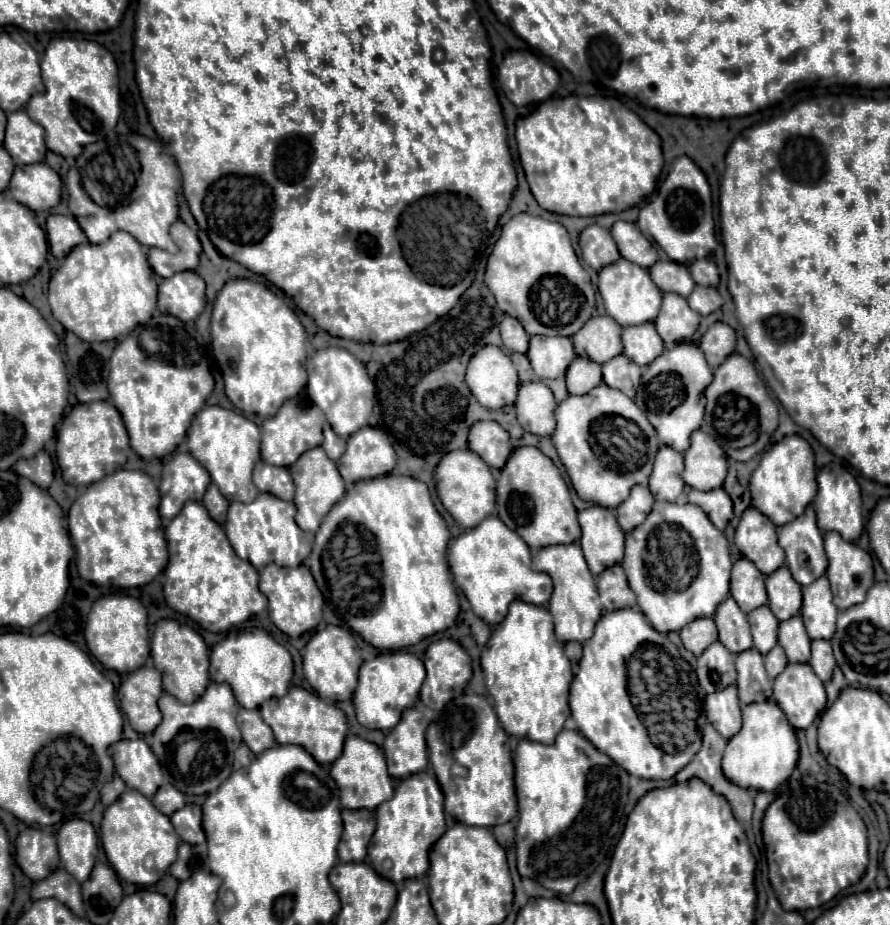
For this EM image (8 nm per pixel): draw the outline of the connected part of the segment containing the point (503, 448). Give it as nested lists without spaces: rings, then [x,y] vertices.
[[[476,422],[470,428],[468,446],[494,470],[502,470],[512,452],[508,432],[498,422]]]

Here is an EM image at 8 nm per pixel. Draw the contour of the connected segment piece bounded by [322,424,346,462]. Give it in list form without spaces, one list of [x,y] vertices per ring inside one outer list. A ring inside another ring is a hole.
[[[326,424],[324,426],[324,442],[322,442],[324,452],[336,462],[340,458],[340,454],[344,454],[344,446],[346,446],[346,440],[340,438],[338,434],[334,434],[330,424]]]

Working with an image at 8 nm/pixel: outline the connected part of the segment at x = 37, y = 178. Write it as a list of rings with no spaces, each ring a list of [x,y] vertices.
[[[44,162],[30,166],[16,166],[12,182],[6,190],[16,202],[28,206],[30,210],[48,210],[60,202],[62,180]]]

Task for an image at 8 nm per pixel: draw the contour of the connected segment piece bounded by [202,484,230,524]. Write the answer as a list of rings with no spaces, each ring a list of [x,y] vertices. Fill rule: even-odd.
[[[210,484],[210,486],[208,486],[202,502],[204,502],[204,506],[208,508],[210,516],[212,516],[218,524],[224,524],[224,522],[226,522],[226,512],[228,512],[230,502],[220,494],[220,490],[218,490],[216,484]]]

